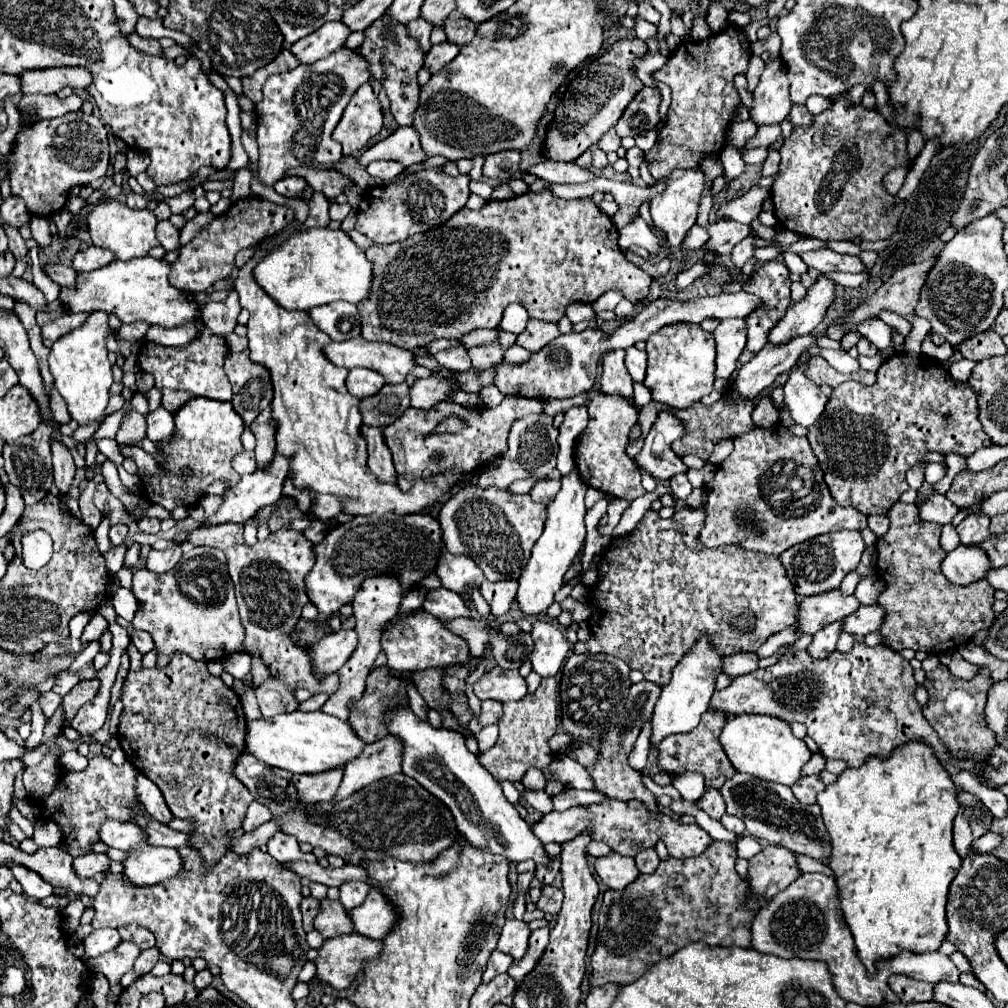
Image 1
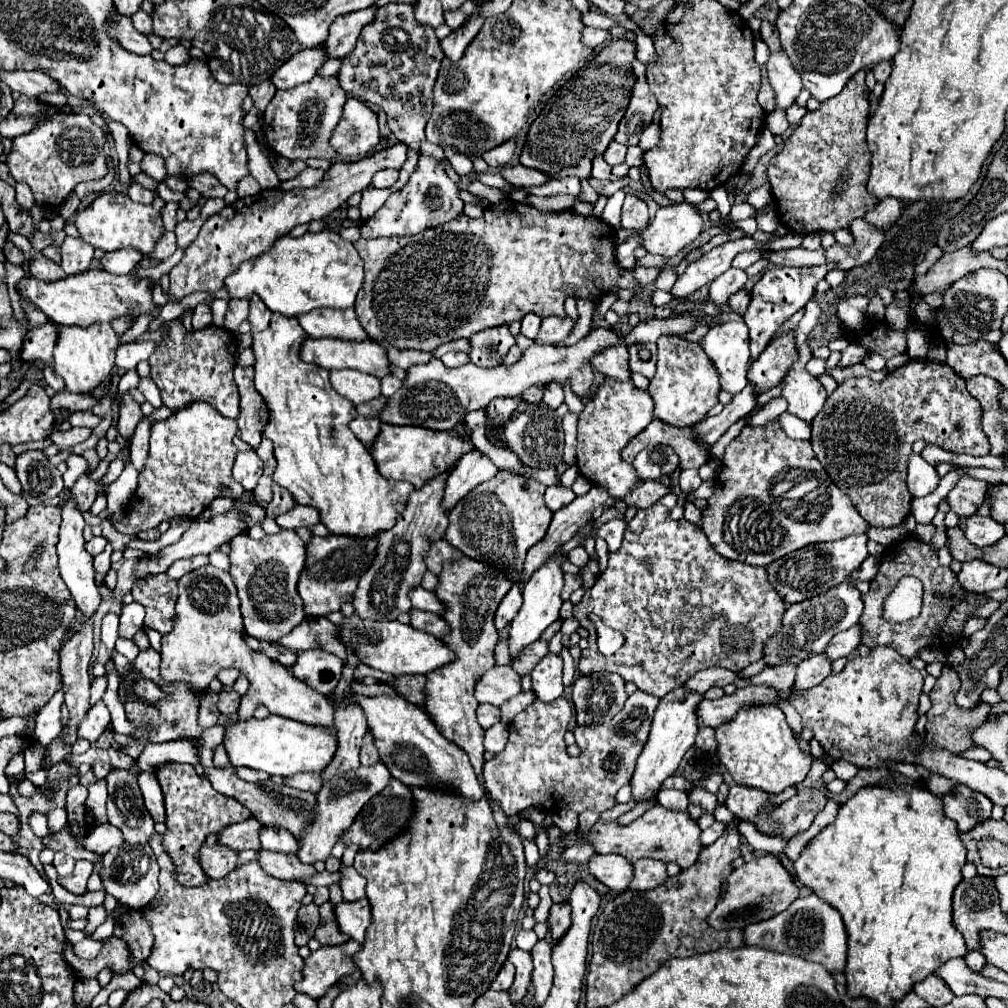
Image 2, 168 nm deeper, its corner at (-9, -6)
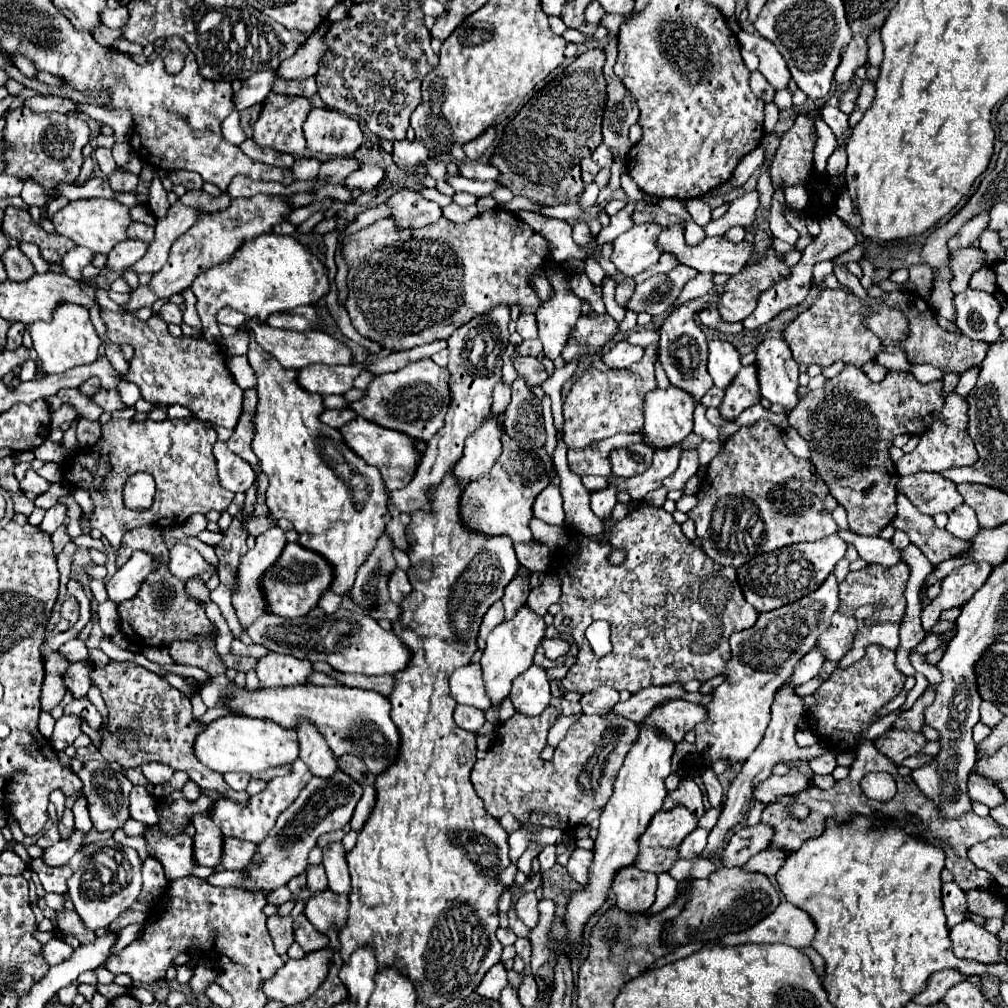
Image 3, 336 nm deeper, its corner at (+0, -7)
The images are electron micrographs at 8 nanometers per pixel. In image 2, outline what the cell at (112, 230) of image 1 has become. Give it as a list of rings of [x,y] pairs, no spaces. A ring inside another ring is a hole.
[[[106,192],[102,196],[98,196],[88,208],[84,208],[76,214],[74,224],[84,242],[88,242],[94,248],[100,248],[104,252],[120,250],[124,246],[134,246],[142,254],[148,254],[164,232],[160,212],[156,212],[152,206],[132,202],[124,192]]]

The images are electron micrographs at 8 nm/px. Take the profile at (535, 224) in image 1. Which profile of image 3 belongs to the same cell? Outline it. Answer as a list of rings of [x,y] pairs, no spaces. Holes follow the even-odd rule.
[[[501,207],[485,211],[461,225],[443,217],[421,229],[395,229],[391,219],[381,219],[355,235],[343,237],[343,259],[349,267],[349,299],[345,309],[351,323],[363,337],[389,351],[407,351],[449,339],[457,327],[499,305],[515,305],[521,313],[535,313],[541,307],[541,299],[531,285],[531,277],[555,265],[551,261],[549,241],[515,213]]]

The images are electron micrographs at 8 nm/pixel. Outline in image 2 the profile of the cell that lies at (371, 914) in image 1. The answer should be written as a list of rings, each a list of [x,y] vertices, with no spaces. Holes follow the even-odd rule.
[[[366,898],[354,902],[340,902],[334,906],[338,930],[356,942],[364,942],[366,926],[370,926],[370,904]]]

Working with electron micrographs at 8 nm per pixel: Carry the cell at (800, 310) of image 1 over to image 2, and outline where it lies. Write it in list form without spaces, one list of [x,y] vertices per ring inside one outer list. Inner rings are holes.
[[[792,332],[772,340],[748,370],[748,382],[754,386],[754,394],[762,394],[778,386],[786,370],[794,364],[794,358],[796,358],[796,350],[794,350]]]

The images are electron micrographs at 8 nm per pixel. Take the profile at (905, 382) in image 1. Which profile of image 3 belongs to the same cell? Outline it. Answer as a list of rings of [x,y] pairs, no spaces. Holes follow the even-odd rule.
[[[847,365],[837,377],[829,379],[823,389],[815,389],[801,399],[801,403],[789,413],[789,425],[795,427],[803,439],[809,441],[811,463],[817,475],[827,483],[829,491],[835,495],[839,505],[847,511],[847,521],[857,535],[879,535],[883,527],[887,527],[895,513],[895,497],[897,497],[897,471],[893,471],[893,461],[889,455],[889,447],[897,435],[917,435],[925,433],[941,415],[945,405],[943,383],[919,383],[911,371],[891,371],[883,381],[873,383],[867,375]],[[865,459],[879,459],[875,465],[867,465]]]

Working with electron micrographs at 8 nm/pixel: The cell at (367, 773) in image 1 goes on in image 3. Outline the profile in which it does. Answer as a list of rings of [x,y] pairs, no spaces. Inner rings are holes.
[[[337,769],[329,779],[313,777],[299,793],[295,803],[279,815],[277,825],[271,829],[269,837],[257,845],[255,863],[247,867],[251,879],[241,887],[251,891],[257,889],[273,891],[285,885],[291,877],[303,873],[309,865],[307,855],[317,845],[317,839],[323,833],[343,829],[351,821],[351,815],[361,795],[363,795],[363,787],[351,775],[345,775],[341,769]]]

